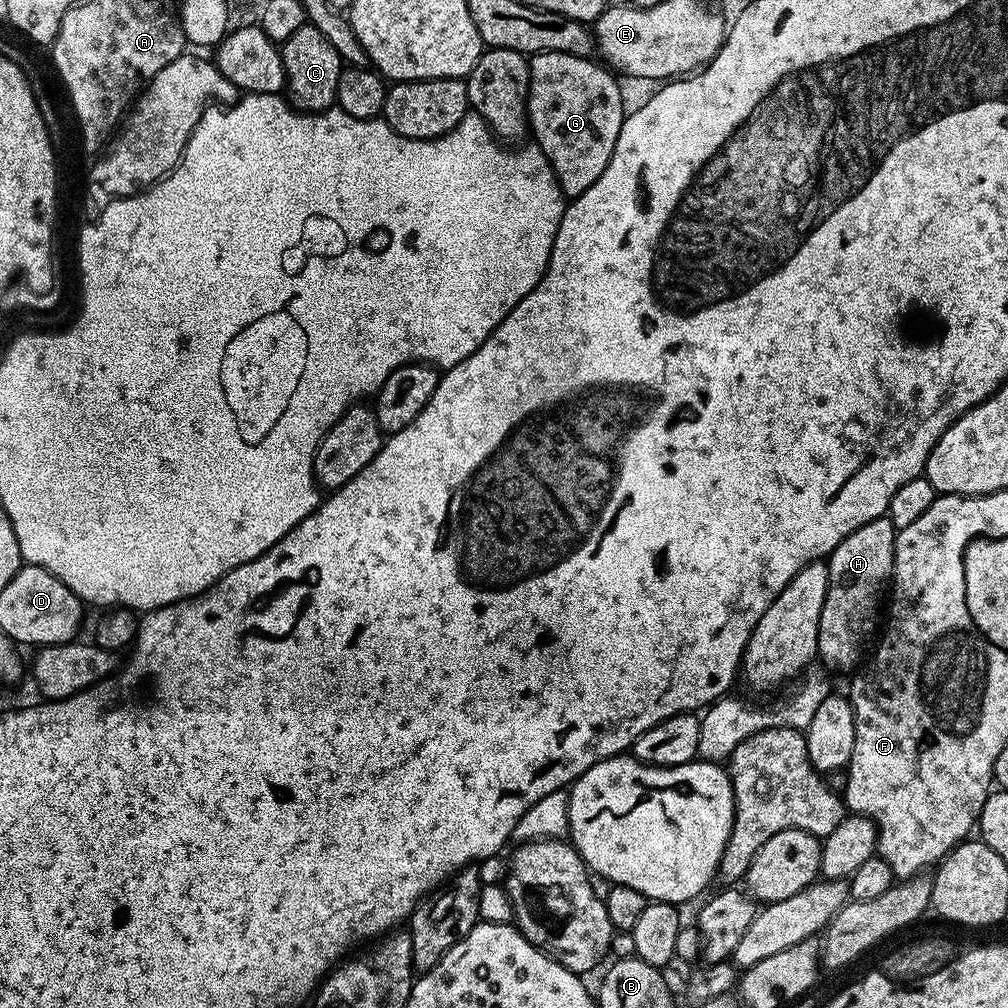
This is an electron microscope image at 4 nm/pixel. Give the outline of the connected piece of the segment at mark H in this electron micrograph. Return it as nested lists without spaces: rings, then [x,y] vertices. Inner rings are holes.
[[[887,515],[880,516],[877,520],[866,522],[866,526],[858,526],[858,530],[854,530],[851,534],[849,534],[849,536],[842,538],[842,542],[838,542],[838,546],[832,551],[831,556],[827,557],[826,563],[828,565],[828,589],[826,590],[826,602],[822,606],[822,614],[820,615],[820,621],[818,622],[818,646],[816,647],[816,650],[818,653],[819,663],[824,663],[826,667],[833,668],[833,670],[836,672],[849,671],[848,673],[851,673],[853,669],[855,669],[857,665],[861,663],[860,655],[862,655],[864,652],[864,643],[871,638],[872,631],[874,631],[876,628],[876,619],[878,619],[879,616],[881,619],[882,604],[880,608],[880,599],[882,599],[883,596],[885,599],[886,589],[889,587],[892,578],[897,531],[898,530],[892,525],[892,522],[888,519]]]

